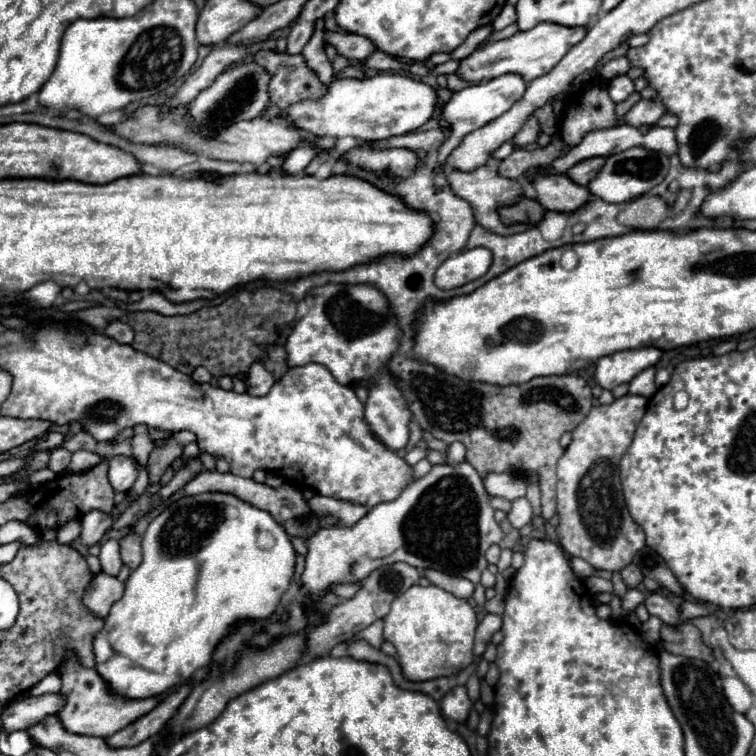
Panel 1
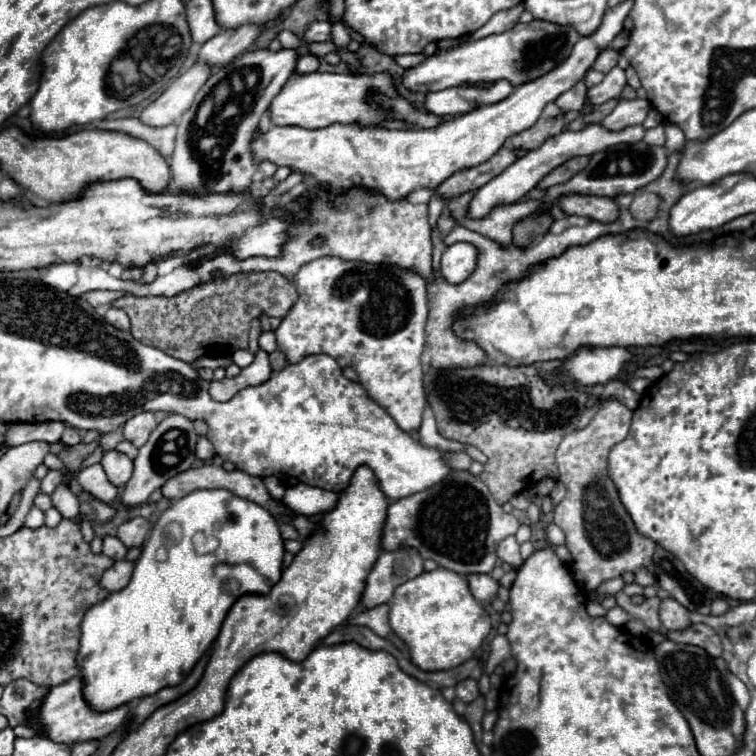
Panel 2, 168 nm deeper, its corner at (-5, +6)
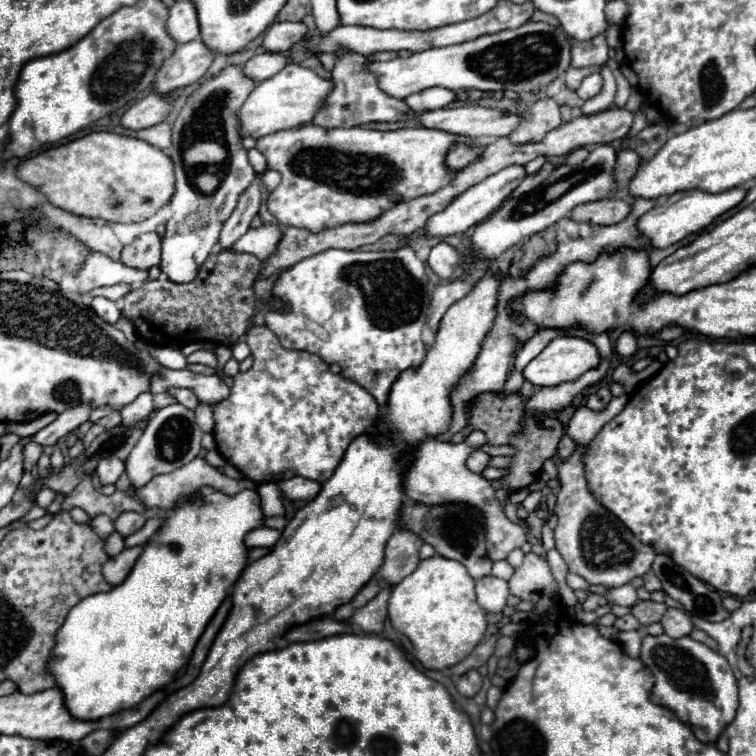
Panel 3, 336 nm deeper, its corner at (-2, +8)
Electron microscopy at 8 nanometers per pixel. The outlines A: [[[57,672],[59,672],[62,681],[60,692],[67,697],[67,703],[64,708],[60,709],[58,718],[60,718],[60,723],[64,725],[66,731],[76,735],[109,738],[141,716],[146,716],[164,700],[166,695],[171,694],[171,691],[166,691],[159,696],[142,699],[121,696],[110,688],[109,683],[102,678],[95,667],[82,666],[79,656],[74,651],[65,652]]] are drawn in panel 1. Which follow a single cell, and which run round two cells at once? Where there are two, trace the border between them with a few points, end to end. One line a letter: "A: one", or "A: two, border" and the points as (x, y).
A: one

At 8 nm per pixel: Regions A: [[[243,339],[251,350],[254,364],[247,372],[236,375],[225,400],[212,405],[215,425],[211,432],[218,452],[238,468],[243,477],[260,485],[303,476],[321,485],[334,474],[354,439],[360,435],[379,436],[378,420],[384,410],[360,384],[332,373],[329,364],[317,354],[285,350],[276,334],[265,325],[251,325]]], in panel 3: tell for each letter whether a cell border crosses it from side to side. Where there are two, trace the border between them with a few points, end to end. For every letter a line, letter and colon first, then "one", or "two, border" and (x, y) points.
A: one

